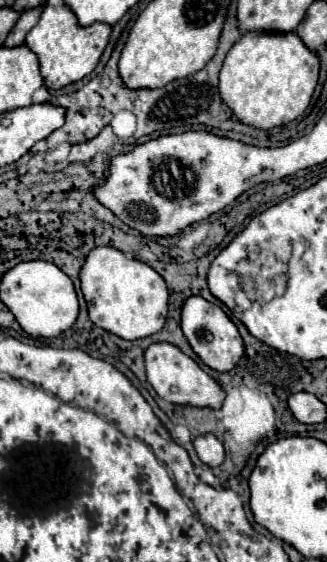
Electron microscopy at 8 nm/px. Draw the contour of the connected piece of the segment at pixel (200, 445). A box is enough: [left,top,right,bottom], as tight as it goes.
[194,434,224,468]

